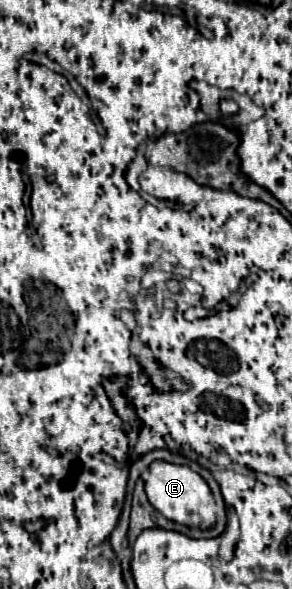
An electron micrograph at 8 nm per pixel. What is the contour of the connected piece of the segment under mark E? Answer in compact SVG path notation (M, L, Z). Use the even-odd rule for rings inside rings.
M154 460L148 468L146 478L146 496L150 504L168 520L174 520L178 524L190 526L190 528L210 528L214 524L214 498L200 474L196 474L192 468L184 464L170 464L164 460Z

